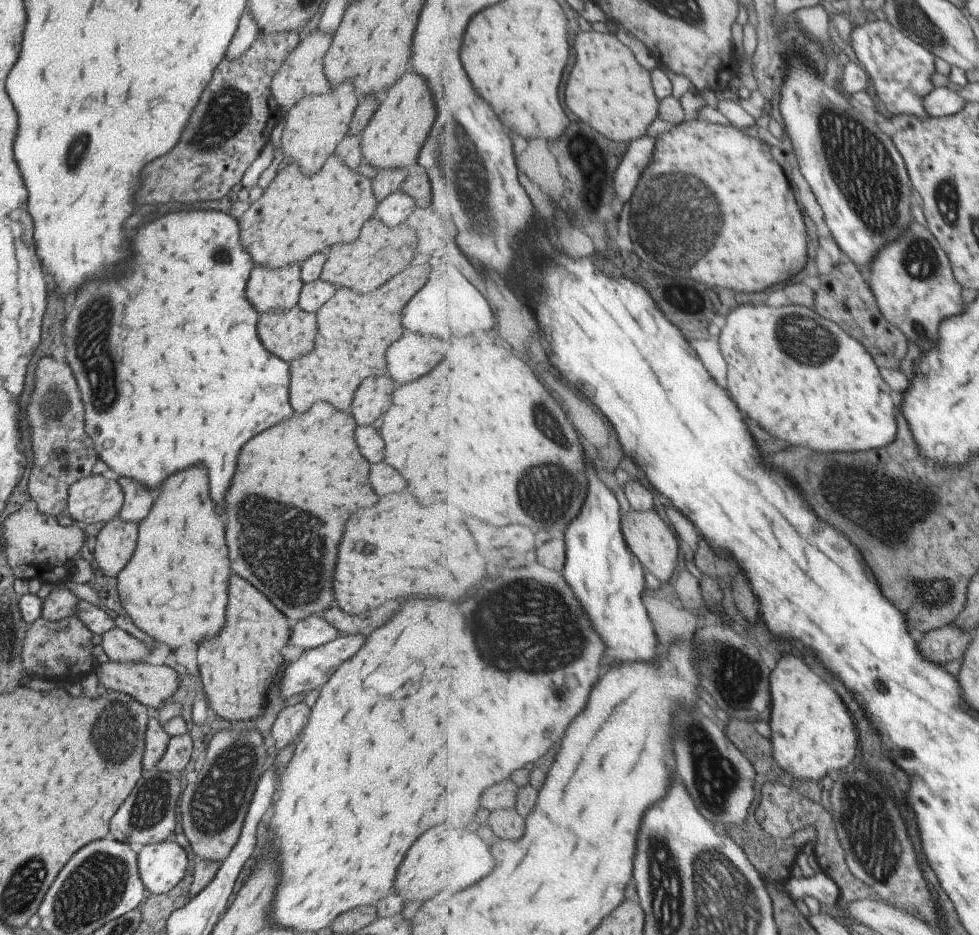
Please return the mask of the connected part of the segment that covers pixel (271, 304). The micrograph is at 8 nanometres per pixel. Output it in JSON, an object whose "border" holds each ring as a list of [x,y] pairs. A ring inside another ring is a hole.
{"border":[[[299,263],[281,268],[252,265],[245,298],[255,306],[257,312],[287,310],[297,304],[301,290]]]}

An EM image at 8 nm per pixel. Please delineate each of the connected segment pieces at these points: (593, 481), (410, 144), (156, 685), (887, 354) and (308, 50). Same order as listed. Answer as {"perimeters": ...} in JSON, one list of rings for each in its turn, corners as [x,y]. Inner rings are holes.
{"perimeters":[[[[595,466],[587,470],[590,491],[583,510],[568,524],[565,533],[565,576],[573,586],[577,598],[589,612],[597,632],[609,644],[609,656],[613,660],[645,660],[657,658],[657,634],[651,624],[649,612],[643,604],[647,580],[642,560],[630,549],[622,529],[619,500],[609,484],[599,476]]],[[[407,70],[403,76],[395,80],[395,84],[391,84],[391,88],[387,88],[381,106],[377,108],[367,128],[363,130],[361,138],[363,160],[379,169],[405,169],[410,172],[415,170],[417,152],[427,138],[433,118],[435,118],[435,108],[427,84],[423,84],[421,76],[415,76],[415,72]]],[[[111,661],[105,663],[95,663],[100,665],[97,670],[94,668],[98,678],[97,685],[100,690],[119,691],[120,693],[129,695],[132,699],[140,702],[147,707],[150,714],[153,715],[156,709],[168,704],[171,696],[177,690],[177,673],[167,665],[150,665],[149,663],[114,663]]],[[[843,256],[841,262],[833,265],[828,274],[818,274],[820,285],[815,292],[814,310],[855,338],[873,356],[877,366],[898,369],[899,360],[907,354],[907,336],[879,313],[877,300],[862,269],[851,258]]],[[[314,29],[309,34],[305,34],[303,38],[298,39],[298,43],[284,56],[270,82],[272,98],[281,108],[282,114],[287,106],[295,104],[305,94],[323,94],[323,92],[327,92],[327,88],[330,88],[330,82],[327,82],[321,62],[323,62],[323,56],[329,48],[331,39],[331,35],[327,36]]]]}

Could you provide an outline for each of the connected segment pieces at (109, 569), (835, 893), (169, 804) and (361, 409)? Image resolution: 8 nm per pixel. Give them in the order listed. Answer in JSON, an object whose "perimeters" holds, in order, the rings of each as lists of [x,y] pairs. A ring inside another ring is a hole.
{"perimeters":[[[[117,515],[109,519],[96,534],[93,562],[105,576],[117,576],[129,562],[137,540],[137,524],[121,520]]],[[[822,871],[809,877],[791,876],[782,886],[782,890],[794,901],[811,897],[828,905],[838,904],[842,895],[841,886]]],[[[157,767],[142,769],[141,778],[133,786],[131,794],[117,808],[113,818],[109,820],[111,837],[122,843],[127,843],[136,853],[145,845],[160,843],[175,830],[175,808],[180,800],[181,788],[179,778]]],[[[375,376],[363,380],[351,400],[351,416],[361,425],[369,425],[391,404],[393,382],[389,376]]]]}

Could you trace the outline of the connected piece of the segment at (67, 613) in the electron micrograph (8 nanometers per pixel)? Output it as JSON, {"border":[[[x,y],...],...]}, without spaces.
{"border":[[[52,583],[51,590],[42,600],[40,610],[42,619],[55,623],[76,616],[76,607],[81,600],[77,599],[63,583]]]}

